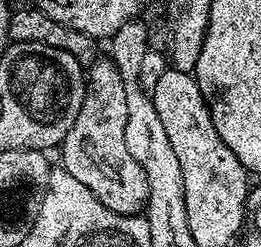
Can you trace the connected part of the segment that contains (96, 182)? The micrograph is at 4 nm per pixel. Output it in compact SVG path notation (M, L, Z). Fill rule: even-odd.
M100 57L86 71L86 90L80 112L62 144L62 166L82 181L106 209L119 215L139 215L148 206L147 175L126 145L127 99L124 78L111 58Z

